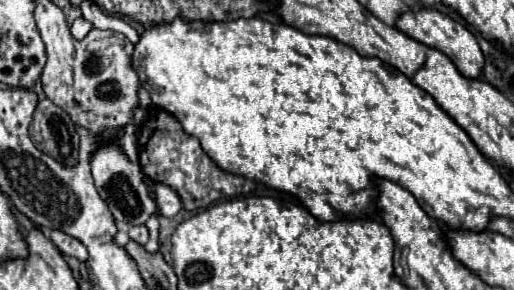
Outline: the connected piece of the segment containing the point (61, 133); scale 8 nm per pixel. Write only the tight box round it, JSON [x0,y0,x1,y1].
[29,99,79,167]

